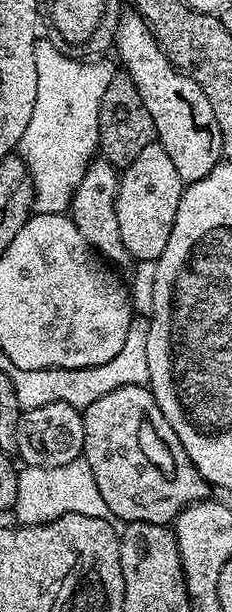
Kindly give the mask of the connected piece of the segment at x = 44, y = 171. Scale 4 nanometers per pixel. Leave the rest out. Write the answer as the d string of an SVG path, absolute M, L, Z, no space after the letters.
M38 40L35 47L35 71L37 72L37 90L35 91L35 111L31 111L31 123L23 131L19 146L19 156L29 169L29 178L33 181L33 207L38 213L65 213L73 201L77 184L83 179L89 162L94 160L99 149L99 107L103 95L115 76L107 62L88 65L85 61L72 61L64 57L51 42Z

